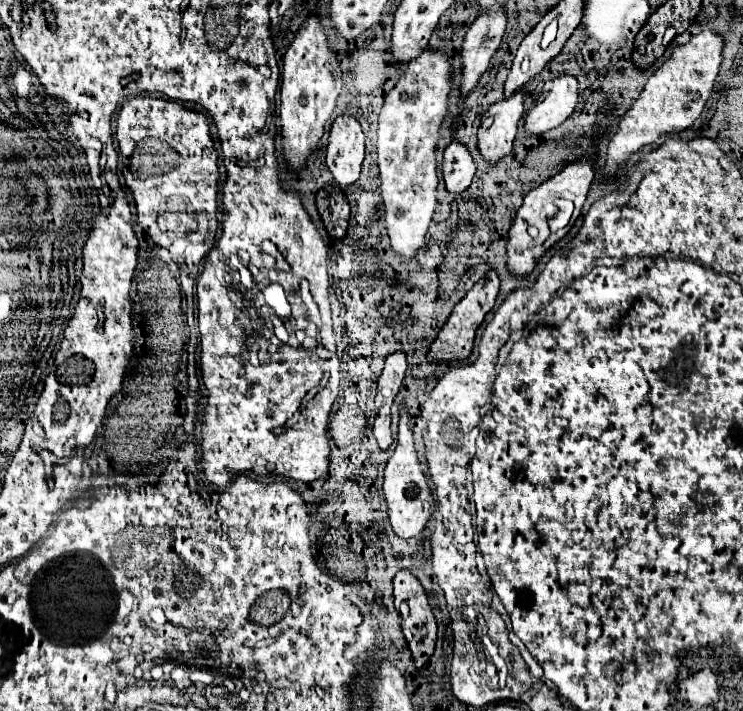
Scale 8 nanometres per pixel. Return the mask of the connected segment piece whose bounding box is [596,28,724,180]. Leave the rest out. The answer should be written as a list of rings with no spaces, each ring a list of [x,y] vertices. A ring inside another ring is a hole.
[[[704,28],[700,34],[692,36],[686,44],[680,44],[672,50],[672,56],[648,78],[642,94],[632,104],[632,108],[620,118],[618,130],[608,146],[608,160],[604,172],[596,172],[596,180],[602,180],[606,174],[614,174],[616,168],[628,160],[628,156],[644,144],[656,142],[662,134],[682,132],[700,116],[706,100],[712,94],[714,78],[722,64],[722,34],[712,28]]]

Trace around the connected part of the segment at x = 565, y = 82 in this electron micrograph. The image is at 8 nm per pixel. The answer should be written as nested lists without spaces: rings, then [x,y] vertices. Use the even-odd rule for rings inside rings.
[[[564,74],[548,80],[526,116],[526,132],[540,136],[546,130],[560,126],[574,112],[576,100],[578,80],[574,76]]]

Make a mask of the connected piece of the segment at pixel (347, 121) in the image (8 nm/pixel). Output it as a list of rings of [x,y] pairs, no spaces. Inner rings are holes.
[[[352,114],[338,116],[330,126],[326,166],[330,168],[336,184],[348,188],[360,176],[364,160],[364,132]]]

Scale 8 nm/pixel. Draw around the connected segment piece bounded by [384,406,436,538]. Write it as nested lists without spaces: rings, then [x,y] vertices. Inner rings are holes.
[[[400,406],[400,424],[398,424],[398,446],[394,454],[390,456],[384,472],[384,496],[388,502],[388,516],[392,530],[400,538],[412,538],[420,534],[426,528],[426,522],[430,520],[434,508],[436,508],[436,498],[432,494],[432,488],[426,478],[426,466],[420,464],[416,446],[414,446],[414,434],[410,426],[412,416],[408,414],[406,406]]]

